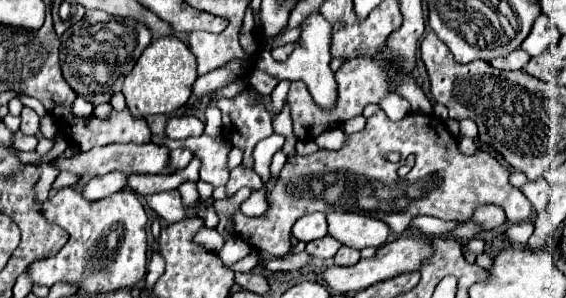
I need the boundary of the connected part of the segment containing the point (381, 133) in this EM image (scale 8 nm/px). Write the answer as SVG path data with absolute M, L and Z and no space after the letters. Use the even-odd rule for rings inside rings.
M378 111L376 115L372 115L368 119L368 123L362 131L352 133L348 137L348 143L340 151L320 149L320 151L316 151L314 155L308 155L308 157L294 155L292 159L286 161L286 165L280 173L280 179L276 183L268 183L266 195L268 195L268 203L270 203L268 215L260 217L260 219L250 219L250 217L242 215L240 211L236 211L234 213L234 235L248 241L256 249L268 251L274 257L284 257L284 255L290 253L290 249L292 249L292 243L290 243L292 225L304 213L312 213L312 211L362 213L362 215L384 221L396 235L404 233L410 227L410 219L414 215L432 215L432 217L438 217L438 219L444 219L444 221L466 221L466 219L472 217L476 207L490 205L490 203L504 207L510 223L522 223L522 221L531 220L534 214L533 207L524 193L510 185L510 169L506 169L488 151L476 151L474 155L464 155L458 149L456 137L452 137L444 129L442 121L438 121L434 115L416 115L416 113L410 113L400 121L390 121L384 111ZM388 151L400 151L402 155L416 153L416 165L402 179L402 187L400 187L400 177L396 173L400 163L386 161L384 155Z

